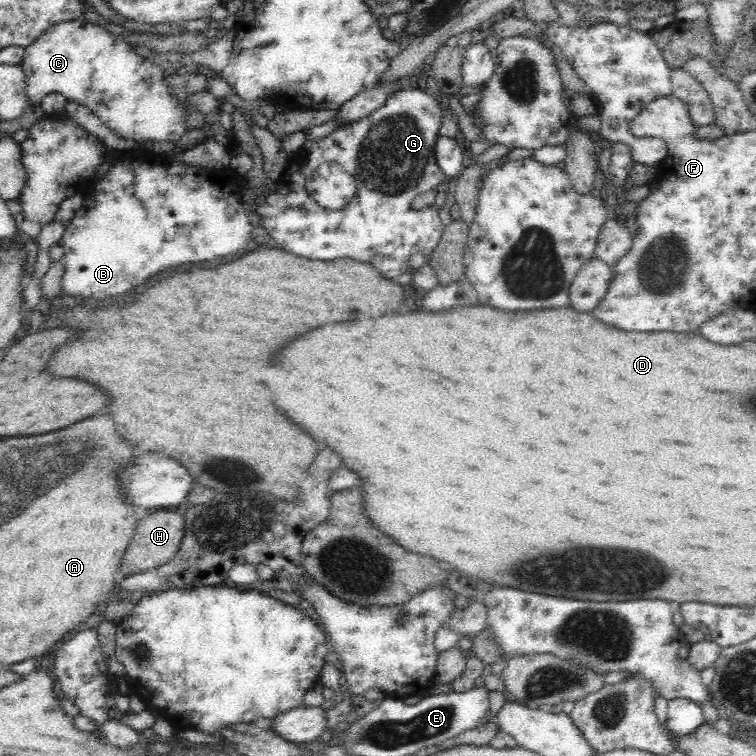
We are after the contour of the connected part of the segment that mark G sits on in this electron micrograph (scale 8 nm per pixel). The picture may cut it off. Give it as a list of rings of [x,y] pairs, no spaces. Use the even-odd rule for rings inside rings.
[[[420,88],[396,90],[372,114],[346,126],[340,126],[319,140],[304,141],[285,167],[279,182],[280,188],[275,188],[276,193],[260,198],[262,202],[257,212],[270,238],[274,238],[280,248],[302,258],[318,261],[343,258],[357,260],[371,264],[392,280],[397,280],[400,274],[413,274],[430,260],[432,251],[441,241],[445,229],[439,212],[448,201],[440,192],[434,205],[420,210],[410,207],[418,194],[436,190],[446,180],[435,157],[436,141],[441,136],[439,132],[442,126],[442,111],[438,99]],[[325,162],[338,163],[356,181],[356,194],[352,196],[352,201],[340,210],[328,210],[314,203],[314,198],[305,187],[307,178]]]

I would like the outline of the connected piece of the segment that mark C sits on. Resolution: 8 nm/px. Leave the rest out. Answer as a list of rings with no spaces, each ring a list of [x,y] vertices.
[[[80,20],[61,22],[49,28],[42,36],[25,48],[21,63],[25,73],[25,89],[31,104],[38,104],[50,92],[64,96],[68,101],[75,100],[91,110],[114,135],[132,140],[137,146],[147,142],[173,142],[194,128],[187,126],[187,110],[179,104],[175,94],[167,85],[167,75],[149,59],[139,56],[134,49],[115,37],[104,28]]]

